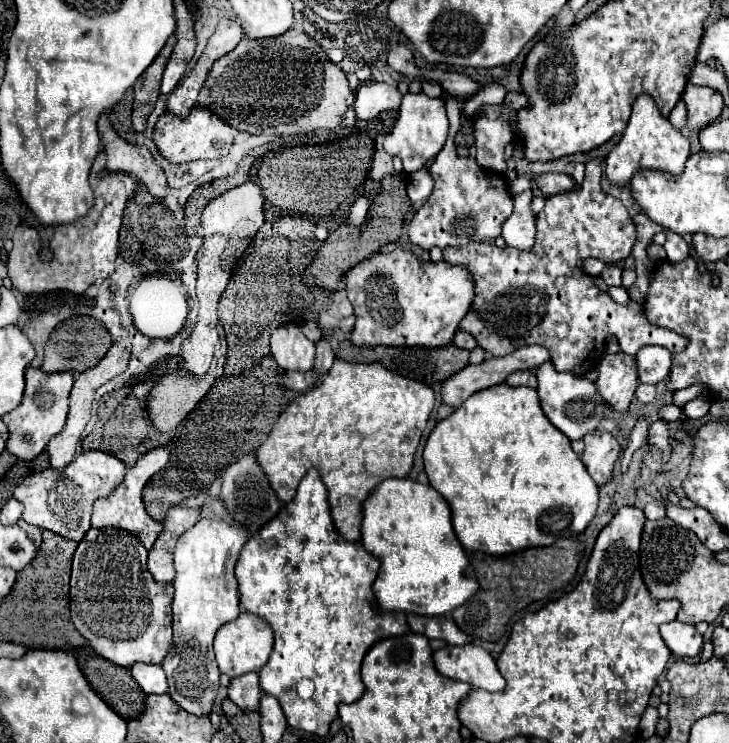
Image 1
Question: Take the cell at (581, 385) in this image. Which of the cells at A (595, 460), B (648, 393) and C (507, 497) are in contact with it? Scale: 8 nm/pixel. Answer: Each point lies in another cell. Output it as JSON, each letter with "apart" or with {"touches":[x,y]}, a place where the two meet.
{"A":{"touches":[590,433]},"B":"apart","C":{"touches":[549,419]}}

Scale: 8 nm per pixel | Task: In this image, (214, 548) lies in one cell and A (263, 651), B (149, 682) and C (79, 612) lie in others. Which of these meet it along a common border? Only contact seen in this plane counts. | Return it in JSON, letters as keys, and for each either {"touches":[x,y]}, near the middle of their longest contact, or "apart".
{"A":{"touches":[213,640]},"B":{"touches":[165,677]},"C":{"touches":[171,622]}}

